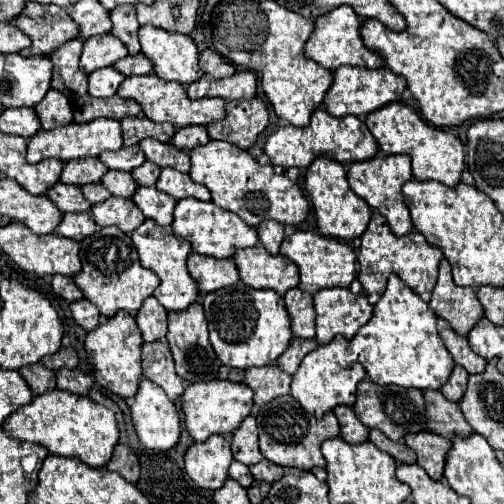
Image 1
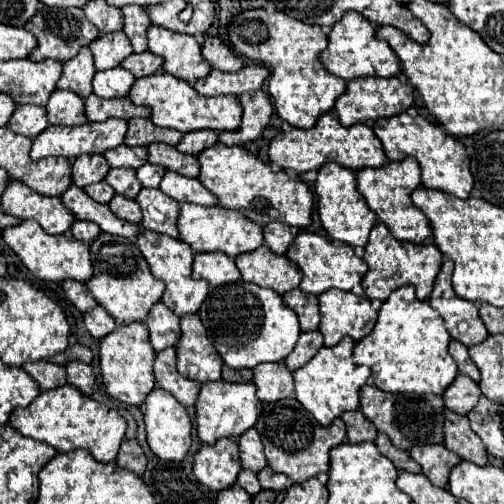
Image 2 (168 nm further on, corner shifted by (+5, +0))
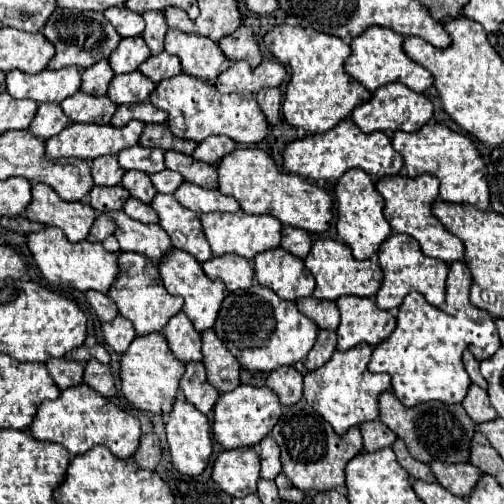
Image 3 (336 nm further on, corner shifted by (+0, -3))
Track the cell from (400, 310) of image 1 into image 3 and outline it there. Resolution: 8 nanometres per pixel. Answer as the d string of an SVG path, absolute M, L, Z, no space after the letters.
M410 291L398 309L396 329L388 339L374 347L368 369L372 373L388 373L396 397L406 407L424 401L460 403L470 387L470 377L462 365L462 353L466 347L468 333L460 329L454 317L430 305L420 293Z

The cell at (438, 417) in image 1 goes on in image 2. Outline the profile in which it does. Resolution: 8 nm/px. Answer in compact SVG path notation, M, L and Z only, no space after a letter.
M445 410L445 446L473 464L489 464L487 450L479 436L471 430L467 416Z

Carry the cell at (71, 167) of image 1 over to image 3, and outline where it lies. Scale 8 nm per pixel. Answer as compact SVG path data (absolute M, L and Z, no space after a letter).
M98 157L92 161L92 179L96 185L118 185L122 181L124 169L118 165L116 157Z

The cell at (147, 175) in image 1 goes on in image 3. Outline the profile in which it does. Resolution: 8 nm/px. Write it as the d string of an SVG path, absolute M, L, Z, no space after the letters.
M164 169L160 173L152 173L150 179L152 179L152 185L156 187L158 193L174 193L178 189L178 185L184 181L184 177L180 173L170 171L170 169Z

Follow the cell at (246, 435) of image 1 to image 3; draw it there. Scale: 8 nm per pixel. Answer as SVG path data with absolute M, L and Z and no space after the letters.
M264 437L258 443L260 449L260 477L264 479L274 479L282 467L280 467L280 449L276 447L276 441L270 437Z

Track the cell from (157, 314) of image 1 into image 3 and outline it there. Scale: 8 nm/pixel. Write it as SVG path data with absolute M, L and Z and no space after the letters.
M176 313L170 317L166 327L162 329L162 335L168 341L170 351L180 361L202 361L200 351L200 333L192 327L188 317L184 313Z

